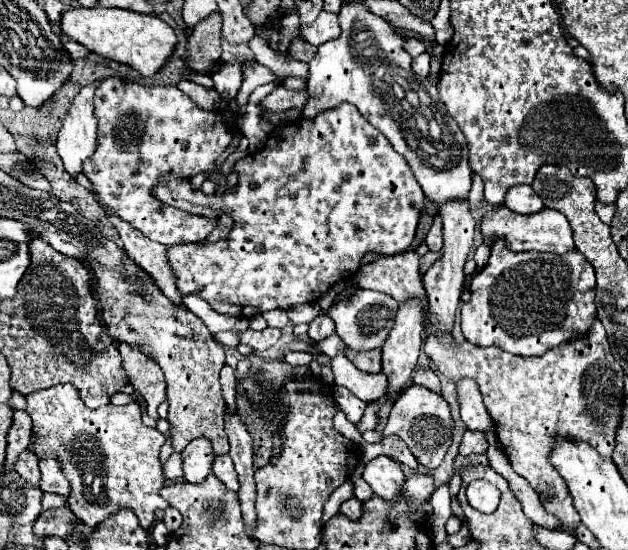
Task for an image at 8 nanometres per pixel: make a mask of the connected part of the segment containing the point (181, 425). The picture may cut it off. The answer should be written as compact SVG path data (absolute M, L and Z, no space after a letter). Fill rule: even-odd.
M92 263L94 269L94 297L98 299L98 309L100 309L100 319L108 329L108 335L112 335L114 341L128 341L130 345L140 345L148 357L152 357L164 371L166 375L166 385L168 385L168 421L170 421L170 433L174 441L174 451L182 451L192 439L196 437L208 437L214 445L216 455L228 455L228 437L224 433L224 399L220 391L220 369L226 363L224 359L224 349L210 335L208 327L186 307L172 305L168 297L160 293L160 289L150 281L148 275L144 275L136 265L132 269L124 269L126 275L130 275L130 281L122 279L120 271L112 271L108 267L102 267L98 263ZM140 271L140 281L134 279L134 273Z

